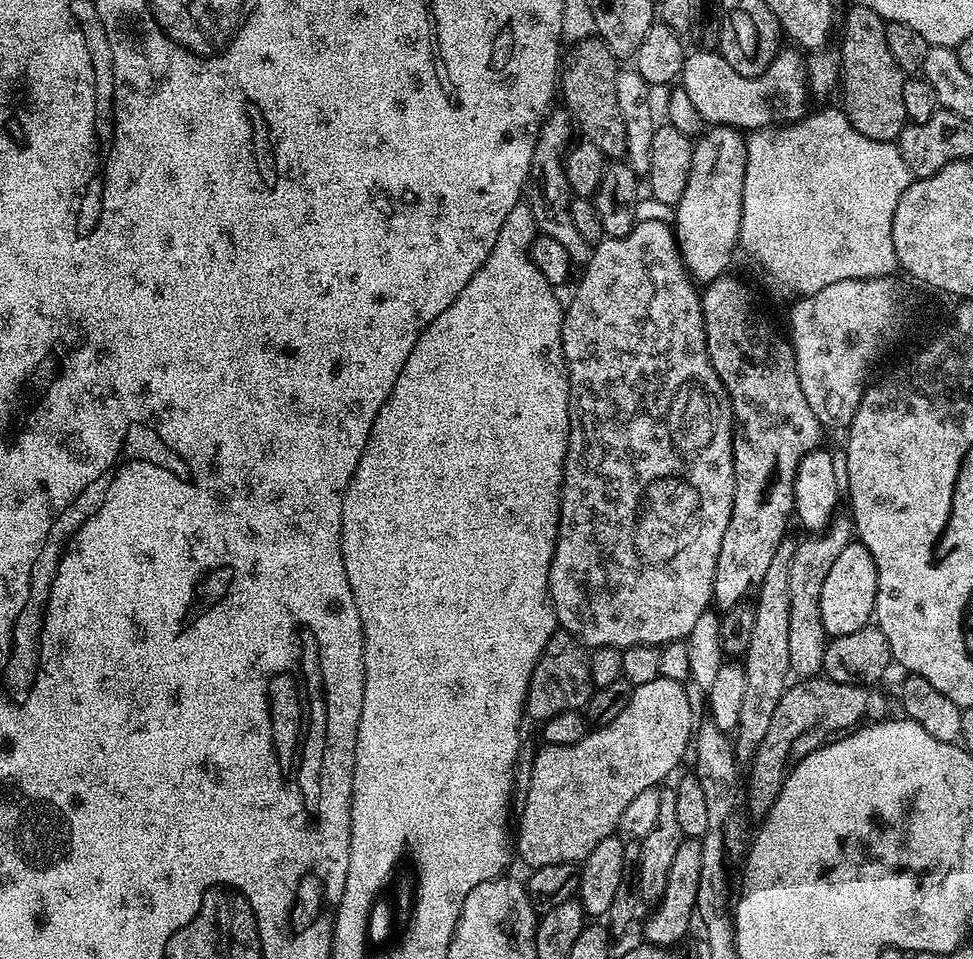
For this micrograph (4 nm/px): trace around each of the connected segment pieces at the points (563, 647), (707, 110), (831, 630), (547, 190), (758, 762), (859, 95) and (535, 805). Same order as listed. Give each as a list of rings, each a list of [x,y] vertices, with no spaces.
[[[557,630],[548,639],[534,666],[534,674],[530,674],[530,686],[524,699],[524,710],[529,721],[543,722],[554,718],[554,714],[579,712],[586,707],[594,691],[588,657],[584,645],[569,632]]]
[[[781,47],[780,51],[776,53],[776,57],[772,59],[772,65],[765,72],[757,76],[743,76],[738,74],[738,70],[734,70],[734,66],[730,66],[730,62],[726,62],[726,58],[721,56],[719,51],[696,50],[693,56],[691,53],[684,61],[682,86],[686,90],[686,94],[690,94],[690,102],[694,102],[698,114],[702,114],[702,118],[709,125],[755,130],[795,124],[797,120],[805,118],[809,111],[808,100],[810,101],[806,60],[803,55],[800,57],[799,54],[801,55],[795,47]]]
[[[853,542],[838,554],[834,566],[830,566],[830,574],[826,574],[826,582],[822,582],[822,626],[829,637],[842,634],[854,634],[854,630],[862,630],[873,623],[876,614],[876,595],[878,594],[878,574],[874,566],[874,558],[870,550],[859,542]]]
[[[553,111],[540,127],[540,137],[534,146],[532,175],[526,185],[526,203],[537,229],[543,235],[555,238],[566,254],[570,254],[573,265],[583,266],[592,257],[593,245],[588,244],[586,238],[581,238],[574,222],[570,222],[570,206],[574,197],[564,173],[566,153],[574,140],[574,121],[567,111],[559,111]]]
[[[800,678],[791,686],[785,688],[782,698],[778,702],[778,707],[774,709],[774,718],[770,721],[770,730],[766,730],[766,738],[762,738],[762,746],[758,746],[758,750],[751,758],[750,767],[752,769],[748,772],[748,778],[746,774],[749,814],[756,816],[755,818],[763,818],[768,815],[768,811],[774,806],[790,770],[798,762],[802,762],[802,758],[806,758],[806,754],[810,754],[821,744],[827,744],[837,734],[847,733],[865,722],[885,719],[889,715],[888,700],[882,693],[876,691],[880,690],[862,684],[834,682],[827,678]]]
[[[853,3],[853,8],[844,16],[844,37],[840,40],[838,55],[842,73],[844,104],[842,111],[848,121],[866,138],[895,141],[909,123],[902,102],[902,88],[906,79],[904,72],[894,62],[890,46],[886,42],[888,24],[874,10]]]
[[[665,676],[654,678],[654,682],[637,684],[632,689],[626,710],[622,710],[610,726],[592,728],[581,740],[574,742],[574,746],[540,746],[536,757],[530,760],[532,777],[528,791],[522,796],[524,809],[520,812],[520,829],[514,832],[515,851],[528,863],[529,869],[585,860],[602,838],[619,829],[622,810],[626,810],[642,790],[660,786],[679,766],[680,759],[689,755],[694,740],[694,723],[692,704],[684,687],[681,681]]]

